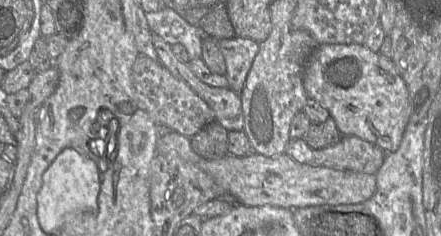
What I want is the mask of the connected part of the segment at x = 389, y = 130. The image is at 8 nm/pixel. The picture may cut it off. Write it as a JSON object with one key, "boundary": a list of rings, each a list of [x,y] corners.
{"boundary":[[[318,44],[305,63],[303,86],[308,97],[328,110],[342,136],[356,136],[385,153],[398,149],[410,119],[410,103],[407,86],[391,59],[369,50],[363,44]]]}

